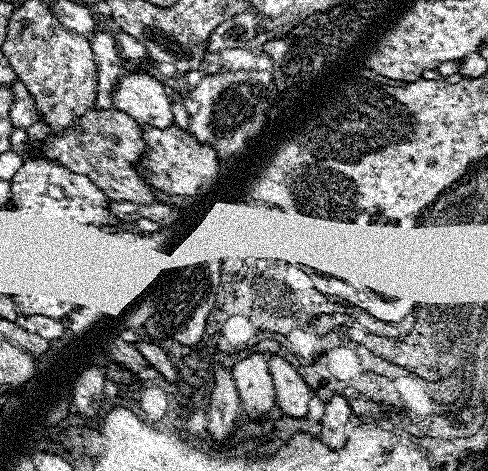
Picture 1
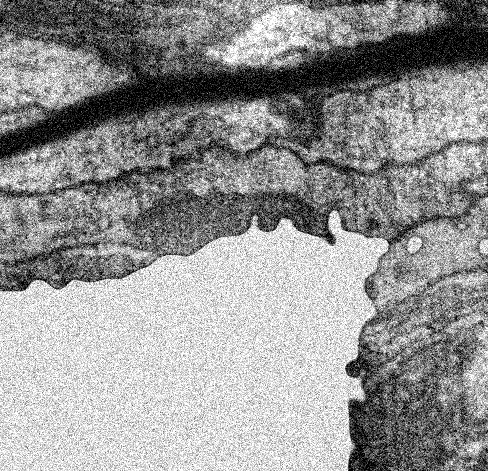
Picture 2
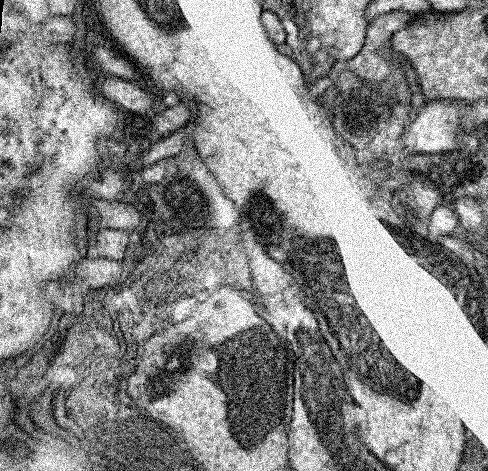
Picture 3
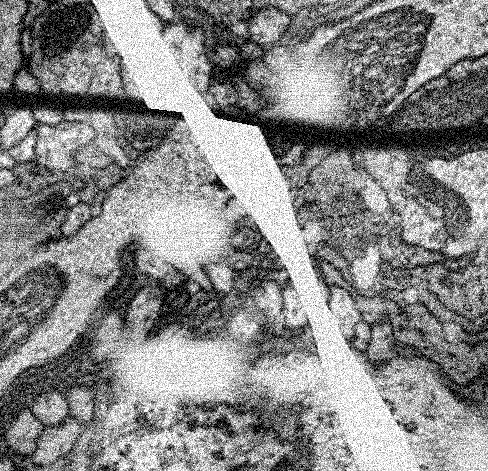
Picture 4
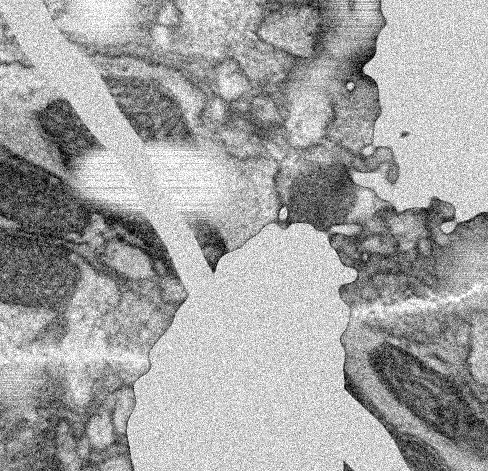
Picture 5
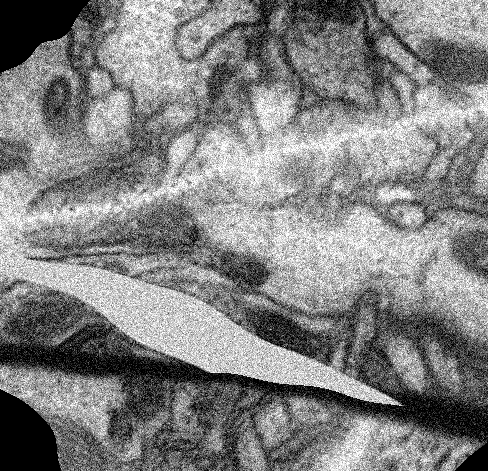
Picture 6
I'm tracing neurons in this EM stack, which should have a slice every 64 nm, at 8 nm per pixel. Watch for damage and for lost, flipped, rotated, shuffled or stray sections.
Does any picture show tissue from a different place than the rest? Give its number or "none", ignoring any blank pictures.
2

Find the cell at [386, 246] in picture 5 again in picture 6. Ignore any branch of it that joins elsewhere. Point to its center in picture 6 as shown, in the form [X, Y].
[347, 180]

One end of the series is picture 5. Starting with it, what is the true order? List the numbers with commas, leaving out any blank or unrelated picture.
5, 4, 3, 6, 1

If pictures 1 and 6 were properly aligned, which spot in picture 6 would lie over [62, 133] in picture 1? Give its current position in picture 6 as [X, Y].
[364, 104]

